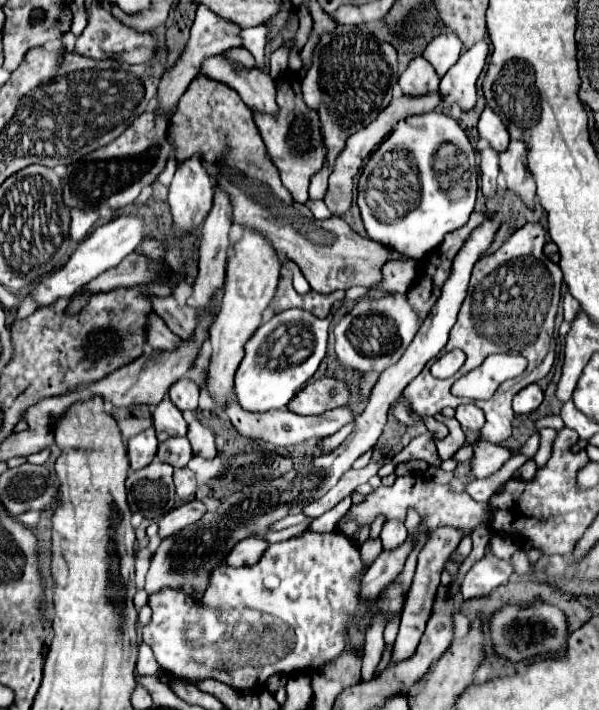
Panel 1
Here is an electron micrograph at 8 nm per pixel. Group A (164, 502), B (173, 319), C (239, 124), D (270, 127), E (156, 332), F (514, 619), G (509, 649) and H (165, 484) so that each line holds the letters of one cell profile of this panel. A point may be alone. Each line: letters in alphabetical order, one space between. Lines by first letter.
A H
B
C
D
E
F G

